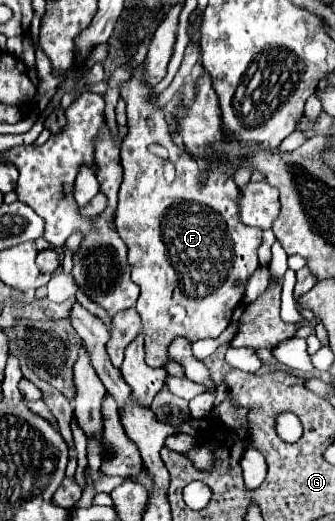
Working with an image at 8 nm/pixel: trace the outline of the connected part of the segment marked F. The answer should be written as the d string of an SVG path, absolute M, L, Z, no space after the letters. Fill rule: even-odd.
M139 63L137 67L131 69L131 77L129 81L121 83L119 85L119 91L121 91L121 97L125 99L127 103L127 127L129 127L129 133L125 135L123 143L121 143L121 165L123 165L123 185L119 189L119 207L117 207L117 215L115 215L115 225L117 225L117 233L119 237L125 241L125 245L129 247L129 265L133 269L133 281L141 287L141 295L137 299L137 313L141 315L141 321L143 321L143 337L145 337L145 361L147 365L151 367L163 367L163 363L167 361L167 345L171 343L171 339L175 337L187 337L189 341L197 341L197 339L205 339L205 337L219 337L227 325L231 323L231 315L233 315L233 309L243 301L243 293L245 293L245 285L249 281L249 277L255 273L255 269L259 267L259 257L257 257L257 251L259 251L259 245L261 245L261 235L263 231L259 227L249 227L241 221L239 217L239 197L241 197L241 191L239 187L235 185L231 173L223 173L223 169L209 169L209 173L205 173L205 179L201 177L201 169L197 165L197 161L193 157L189 157L187 153L179 153L179 147L177 143L173 141L171 137L171 131L169 131L169 125L165 121L165 111L157 105L157 93L155 89L145 81L145 63ZM149 145L163 145L167 149L167 155L157 155L149 149Z

